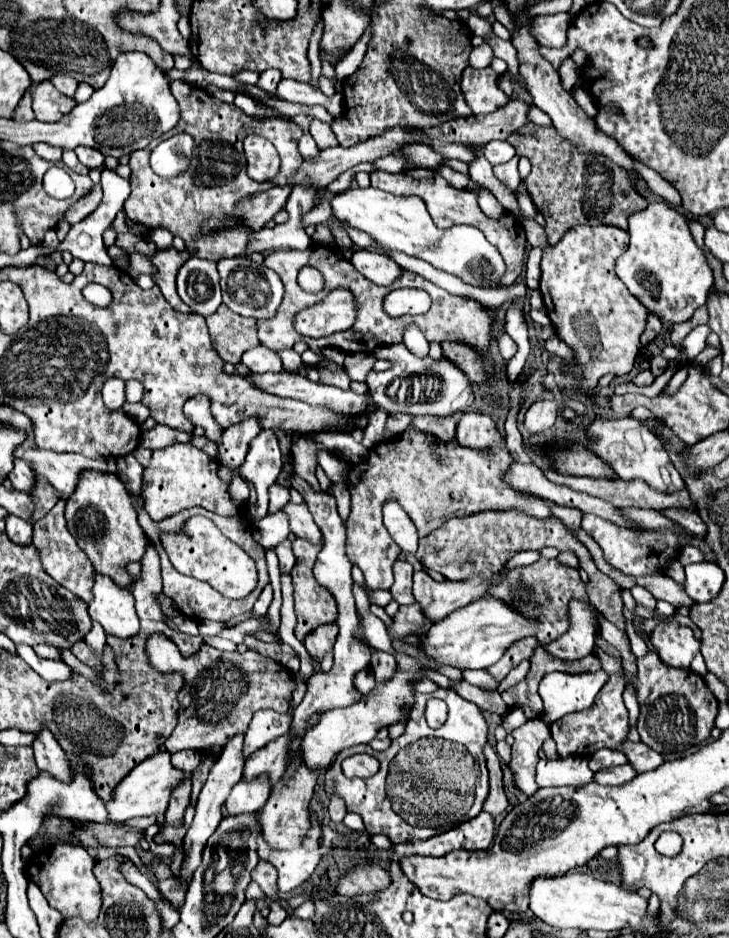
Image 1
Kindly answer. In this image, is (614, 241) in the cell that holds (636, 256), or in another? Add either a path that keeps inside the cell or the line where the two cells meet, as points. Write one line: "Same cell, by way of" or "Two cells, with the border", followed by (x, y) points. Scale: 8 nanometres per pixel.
Two cells, with the border (628, 230), (630, 245), (627, 252), (617, 259), (615, 271), (621, 278), (621, 281), (627, 286), (627, 289), (649, 309), (650, 314)

